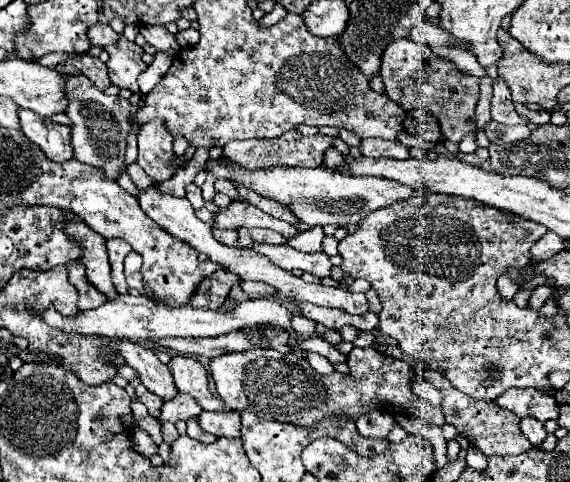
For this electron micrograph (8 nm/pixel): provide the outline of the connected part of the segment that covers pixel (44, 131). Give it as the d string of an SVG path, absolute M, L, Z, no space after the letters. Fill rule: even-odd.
M20 109L20 123L24 135L36 143L44 155L56 163L64 163L72 159L70 147L70 127L58 125L48 117L40 117L32 111Z

